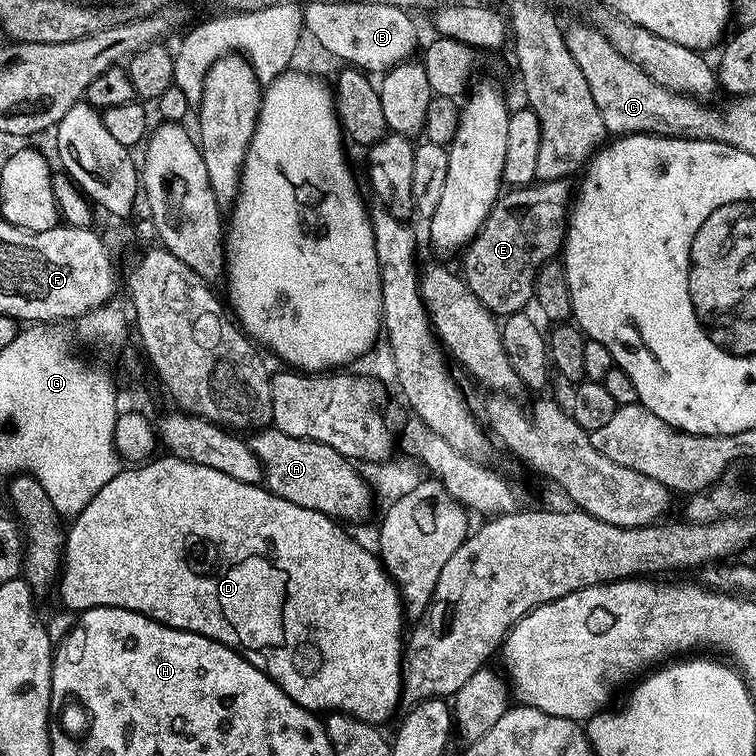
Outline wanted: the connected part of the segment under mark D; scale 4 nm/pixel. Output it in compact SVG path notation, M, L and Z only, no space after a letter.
M164 454L161 460L149 459L141 468L125 467L72 521L72 529L67 529L64 537L64 558L58 589L60 600L72 614L84 612L87 608L125 608L143 616L162 622L171 628L202 634L227 648L233 648L239 656L244 656L258 670L262 670L298 706L317 714L345 712L367 724L384 726L384 723L402 704L402 665L406 653L406 609L400 599L400 589L388 575L380 557L375 551L367 552L356 540L351 540L343 532L335 519L318 510L306 506L294 506L286 498L275 496L260 484L238 482L222 470L196 464L193 460L183 460L171 454Z

